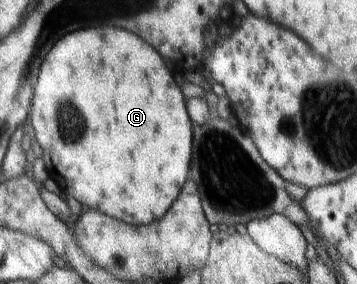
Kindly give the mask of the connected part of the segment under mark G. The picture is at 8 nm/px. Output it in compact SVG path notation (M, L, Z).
M100 26L100 28L90 28L90 30L69 32L56 41L40 65L31 100L30 122L34 128L34 138L43 150L42 158L49 177L61 188L62 195L68 195L78 200L81 205L84 204L92 210L103 212L116 220L134 226L149 225L160 220L178 198L182 185L190 178L194 134L192 122L184 106L184 96L178 84L174 82L175 77L172 78L172 74L168 72L169 68L164 66L162 60L162 56L150 44L146 44L146 41L139 36L121 28Z

